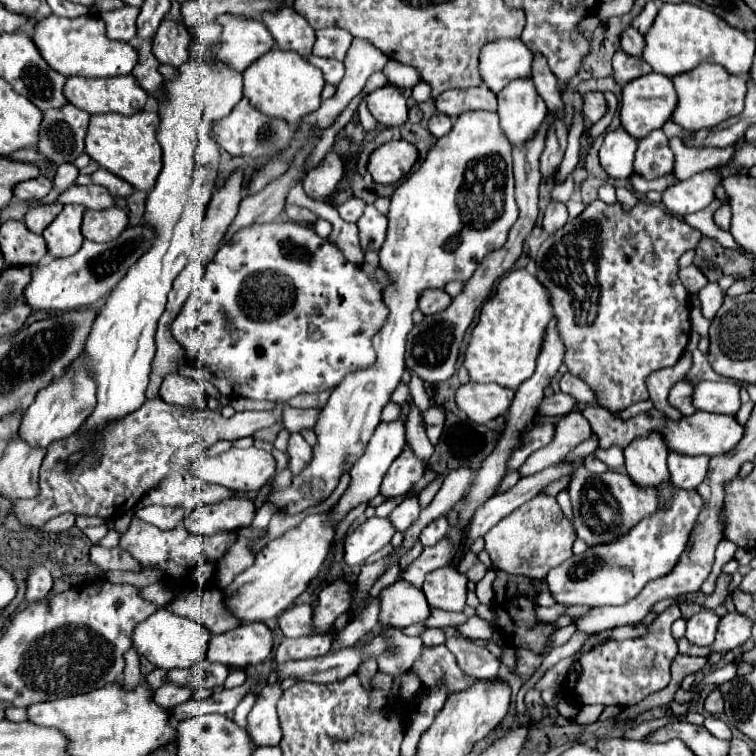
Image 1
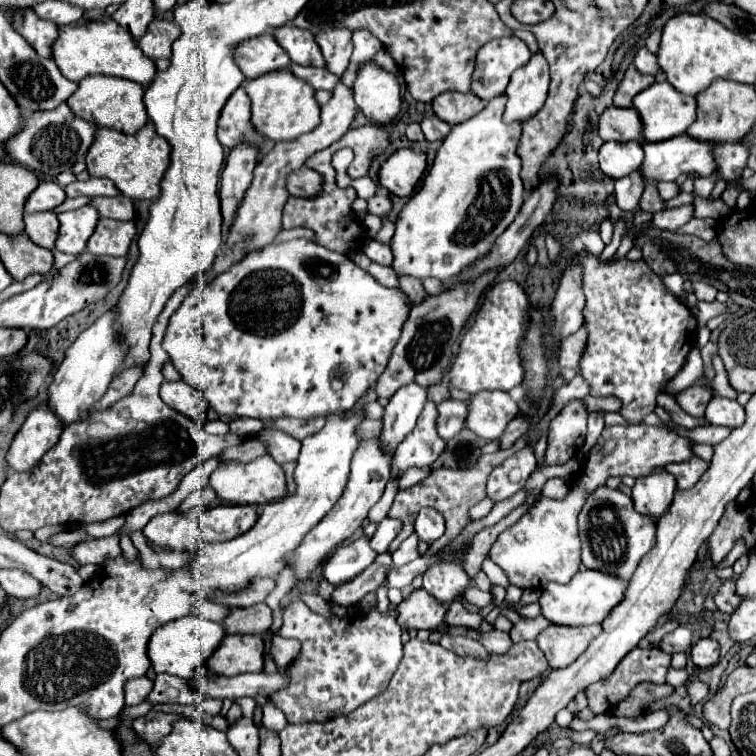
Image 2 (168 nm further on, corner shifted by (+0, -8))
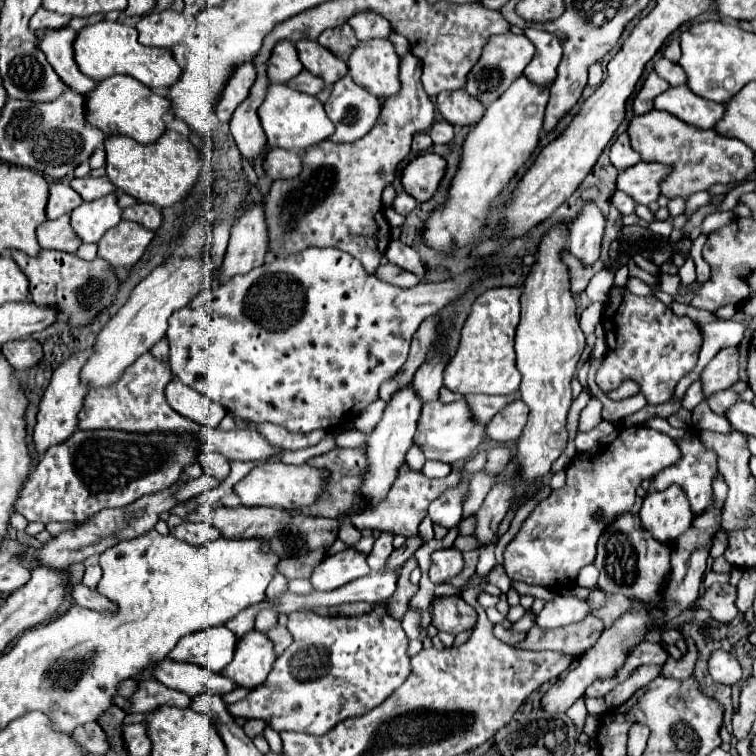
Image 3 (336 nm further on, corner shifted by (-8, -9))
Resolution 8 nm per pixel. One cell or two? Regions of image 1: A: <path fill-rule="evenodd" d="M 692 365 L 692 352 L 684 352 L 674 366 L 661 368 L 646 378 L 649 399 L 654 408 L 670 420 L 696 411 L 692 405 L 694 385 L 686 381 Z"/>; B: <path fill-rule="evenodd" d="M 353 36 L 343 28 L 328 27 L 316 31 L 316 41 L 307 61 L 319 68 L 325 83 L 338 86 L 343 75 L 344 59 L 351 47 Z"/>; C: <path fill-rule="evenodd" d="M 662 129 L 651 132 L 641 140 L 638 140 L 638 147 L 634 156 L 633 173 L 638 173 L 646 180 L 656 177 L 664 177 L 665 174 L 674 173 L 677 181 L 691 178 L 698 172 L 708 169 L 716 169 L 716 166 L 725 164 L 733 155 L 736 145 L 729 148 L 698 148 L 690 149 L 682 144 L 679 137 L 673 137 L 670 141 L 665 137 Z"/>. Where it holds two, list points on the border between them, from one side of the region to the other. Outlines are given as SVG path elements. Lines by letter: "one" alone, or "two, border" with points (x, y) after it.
A: two, border (685, 381), (678, 381), (669, 390), (667, 396), (667, 400), (682, 415)
B: two, border (312, 52), (314, 55), (343, 61)
C: two, border (668, 141), (668, 146), (674, 156), (673, 172)

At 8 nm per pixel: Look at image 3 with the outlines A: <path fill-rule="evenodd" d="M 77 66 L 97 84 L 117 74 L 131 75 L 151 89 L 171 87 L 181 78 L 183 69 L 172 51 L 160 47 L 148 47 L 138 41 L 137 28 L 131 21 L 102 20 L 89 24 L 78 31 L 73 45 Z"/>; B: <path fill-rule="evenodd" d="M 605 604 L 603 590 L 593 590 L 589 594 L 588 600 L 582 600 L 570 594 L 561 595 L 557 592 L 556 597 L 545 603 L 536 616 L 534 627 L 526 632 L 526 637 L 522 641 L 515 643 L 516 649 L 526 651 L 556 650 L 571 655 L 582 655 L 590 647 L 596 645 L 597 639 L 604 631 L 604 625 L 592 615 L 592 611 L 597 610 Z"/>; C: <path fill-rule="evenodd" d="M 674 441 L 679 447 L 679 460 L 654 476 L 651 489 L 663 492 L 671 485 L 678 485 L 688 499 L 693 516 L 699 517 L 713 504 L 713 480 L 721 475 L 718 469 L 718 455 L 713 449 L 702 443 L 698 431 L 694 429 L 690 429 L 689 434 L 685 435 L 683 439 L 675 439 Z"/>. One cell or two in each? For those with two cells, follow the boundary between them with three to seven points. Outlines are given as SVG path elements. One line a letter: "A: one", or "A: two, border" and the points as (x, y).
A: one
B: two, border (591, 614), (588, 613), (571, 624), (550, 629), (540, 628), (536, 623)
C: one

